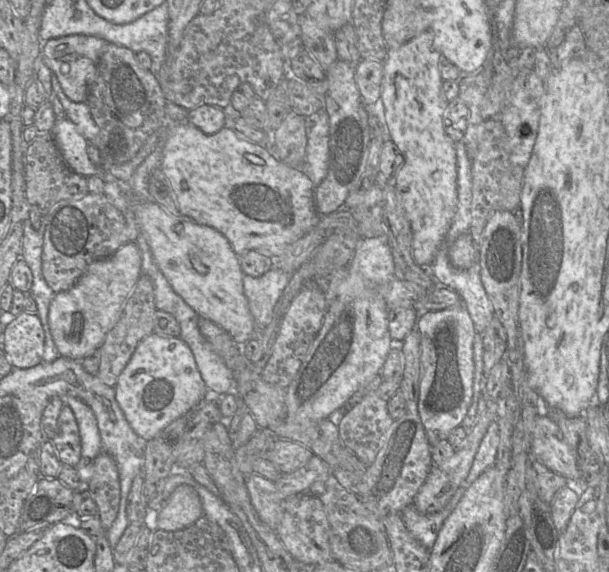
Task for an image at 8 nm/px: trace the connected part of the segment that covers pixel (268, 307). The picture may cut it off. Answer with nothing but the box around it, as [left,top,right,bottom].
[243,266,290,331]

